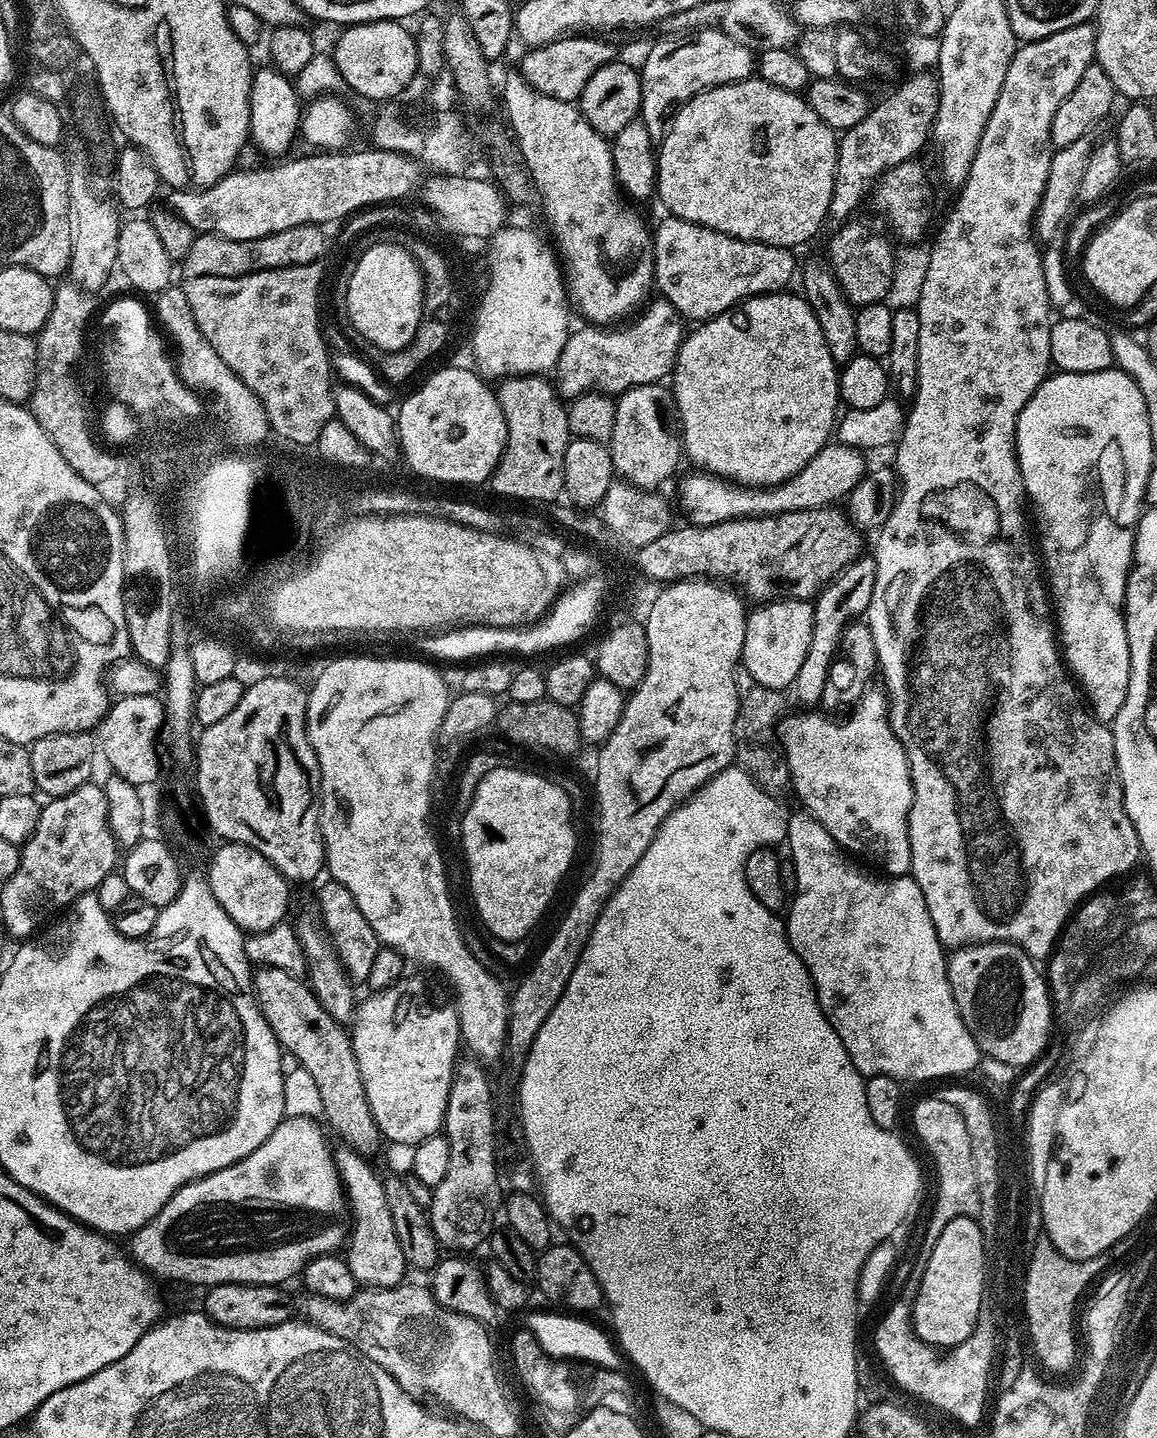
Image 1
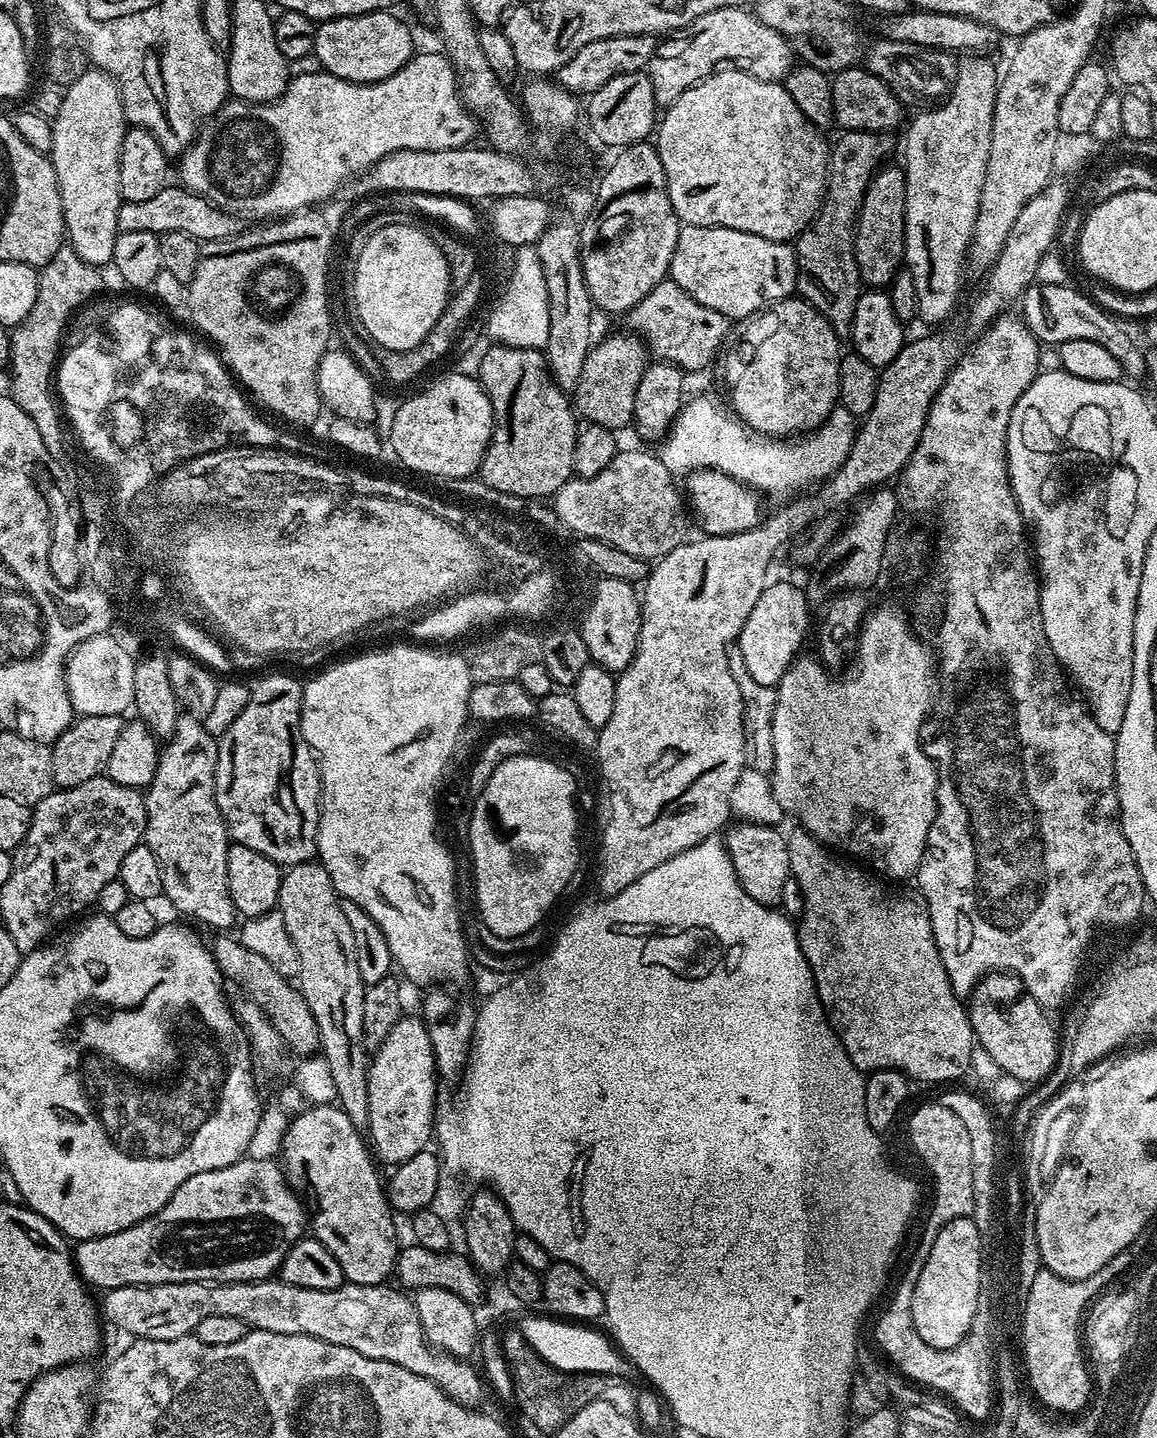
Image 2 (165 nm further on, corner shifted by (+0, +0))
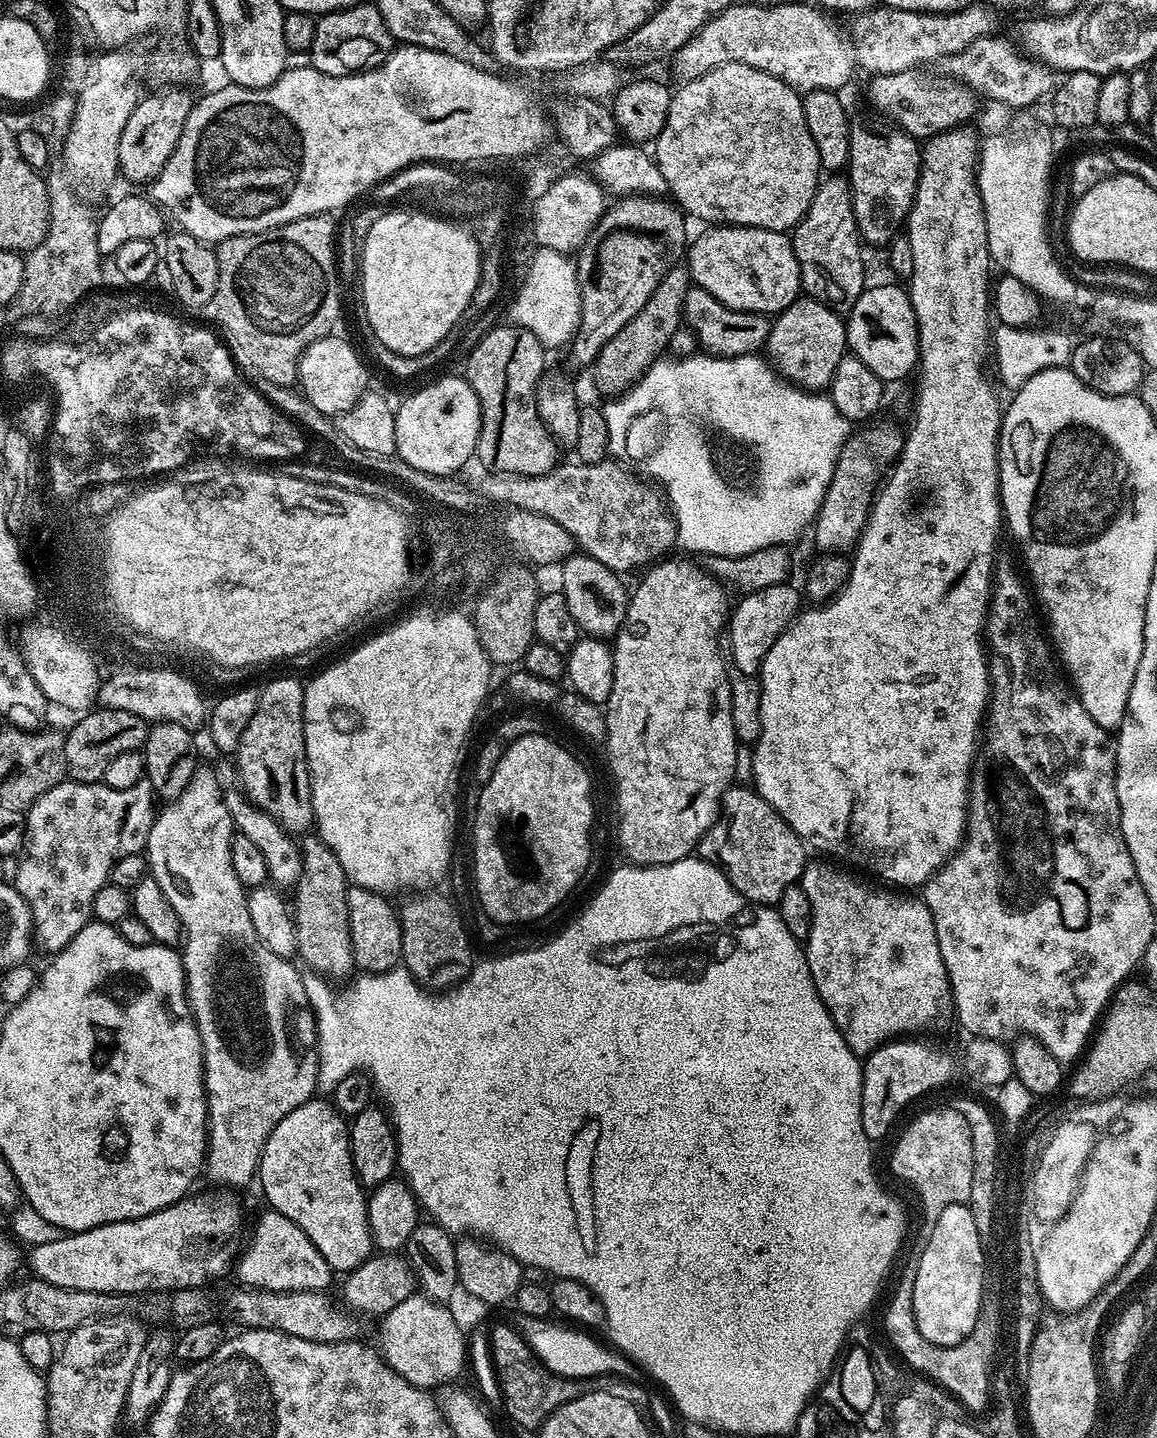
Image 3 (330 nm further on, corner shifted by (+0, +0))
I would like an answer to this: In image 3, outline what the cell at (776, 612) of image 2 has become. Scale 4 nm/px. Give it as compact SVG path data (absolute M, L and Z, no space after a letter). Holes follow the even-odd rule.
M791 583L778 586L766 586L766 590L758 590L749 596L740 596L740 605L733 607L730 619L726 624L726 639L730 642L732 655L730 663L738 666L742 674L756 676L760 671L766 654L770 654L770 646L788 629L801 611L802 592L799 587L792 588Z

